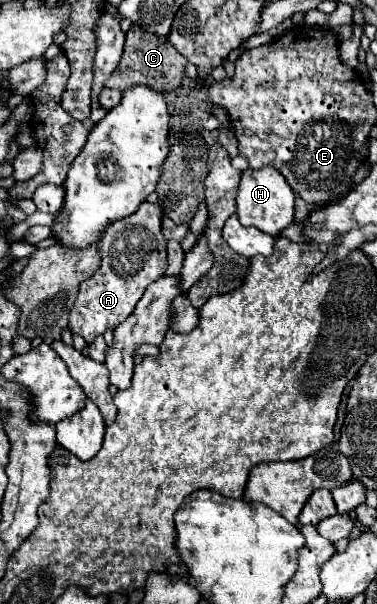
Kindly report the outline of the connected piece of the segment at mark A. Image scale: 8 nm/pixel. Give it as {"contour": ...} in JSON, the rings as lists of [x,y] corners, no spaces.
{"contour":[[[142,202],[132,216],[110,224],[104,230],[100,240],[100,270],[80,284],[78,298],[70,310],[68,328],[72,334],[80,334],[86,344],[92,344],[94,338],[102,336],[106,330],[116,330],[116,326],[132,314],[146,286],[166,274],[166,238],[160,230],[160,222],[162,208],[158,204]]]}

